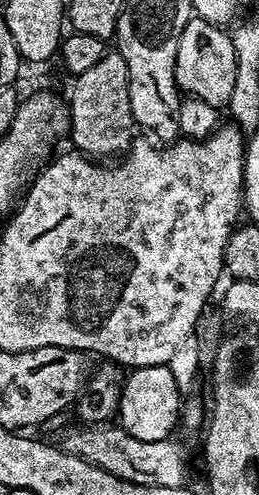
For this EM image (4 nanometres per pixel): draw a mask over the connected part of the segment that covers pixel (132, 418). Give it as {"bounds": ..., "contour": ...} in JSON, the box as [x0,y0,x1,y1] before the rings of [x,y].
{"bounds":[117,364,183,442],"contour":[[[168,364],[132,370],[124,378],[119,400],[117,419],[120,428],[133,438],[145,442],[168,440],[174,434],[173,429],[178,428],[182,416],[183,398],[181,397],[183,397],[182,390],[177,387]]]}

